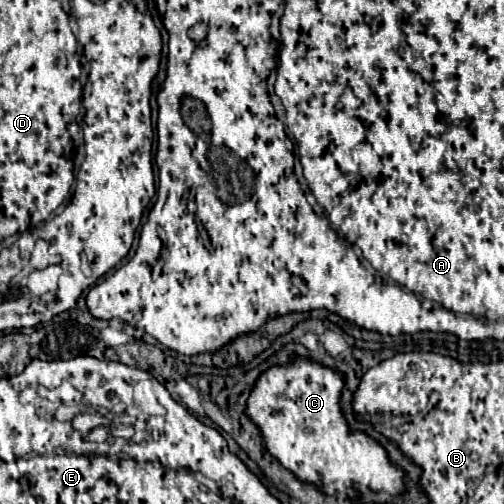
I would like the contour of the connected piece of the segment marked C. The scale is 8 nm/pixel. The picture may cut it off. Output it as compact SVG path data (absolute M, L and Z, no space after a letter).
M294 357L288 365L262 371L250 399L246 417L260 429L264 449L302 483L314 483L324 495L348 487L368 487L374 493L402 495L406 473L390 461L386 449L362 431L350 429L340 411L344 375L314 359Z

